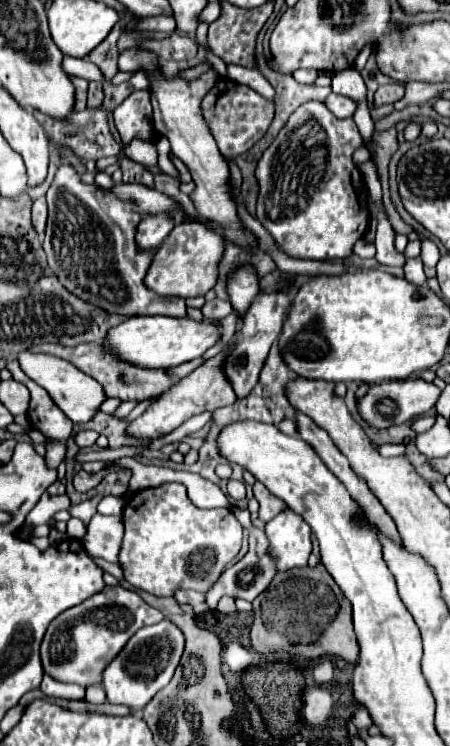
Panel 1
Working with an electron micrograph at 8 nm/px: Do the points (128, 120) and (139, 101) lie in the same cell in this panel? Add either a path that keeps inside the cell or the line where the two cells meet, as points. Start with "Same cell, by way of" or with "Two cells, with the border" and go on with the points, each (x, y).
Same cell, by way of (132, 111)

